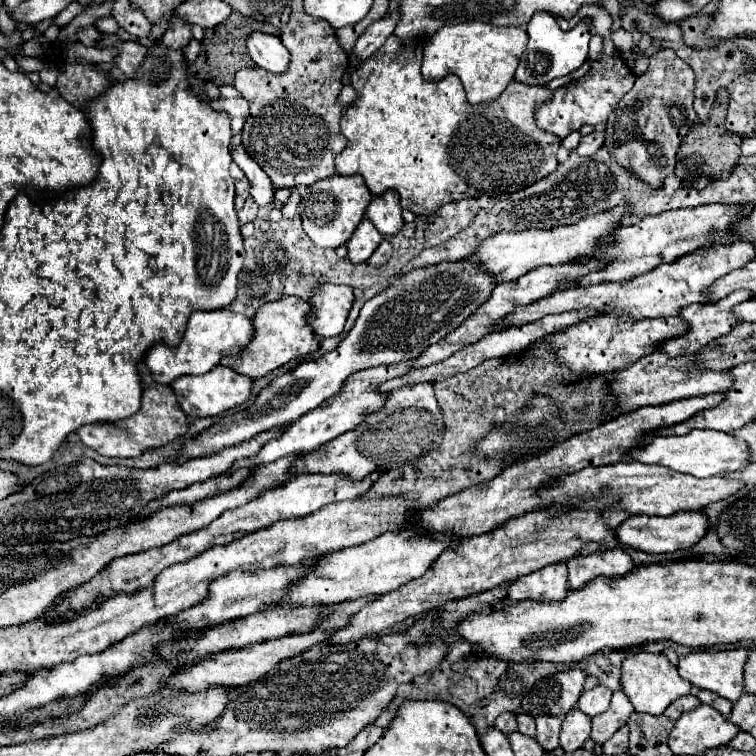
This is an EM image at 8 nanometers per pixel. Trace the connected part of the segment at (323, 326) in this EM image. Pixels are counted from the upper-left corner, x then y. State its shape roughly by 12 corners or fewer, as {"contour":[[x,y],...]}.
{"contour":[[323,284],[309,322],[321,338],[343,332],[351,286]]}

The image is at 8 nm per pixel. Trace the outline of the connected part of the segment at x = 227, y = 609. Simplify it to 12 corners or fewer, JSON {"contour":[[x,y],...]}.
{"contour":[[315,560],[227,572],[207,598],[171,620],[207,628],[285,598]]}

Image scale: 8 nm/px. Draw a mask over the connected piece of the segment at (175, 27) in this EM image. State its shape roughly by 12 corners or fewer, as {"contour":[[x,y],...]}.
{"contour":[[171,18],[161,42],[171,50],[185,48],[191,24]]}

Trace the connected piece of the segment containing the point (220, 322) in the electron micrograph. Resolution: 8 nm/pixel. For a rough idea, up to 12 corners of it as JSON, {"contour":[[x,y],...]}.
{"contour":[[195,312],[177,348],[145,354],[155,382],[205,374],[253,340],[251,318]]}

